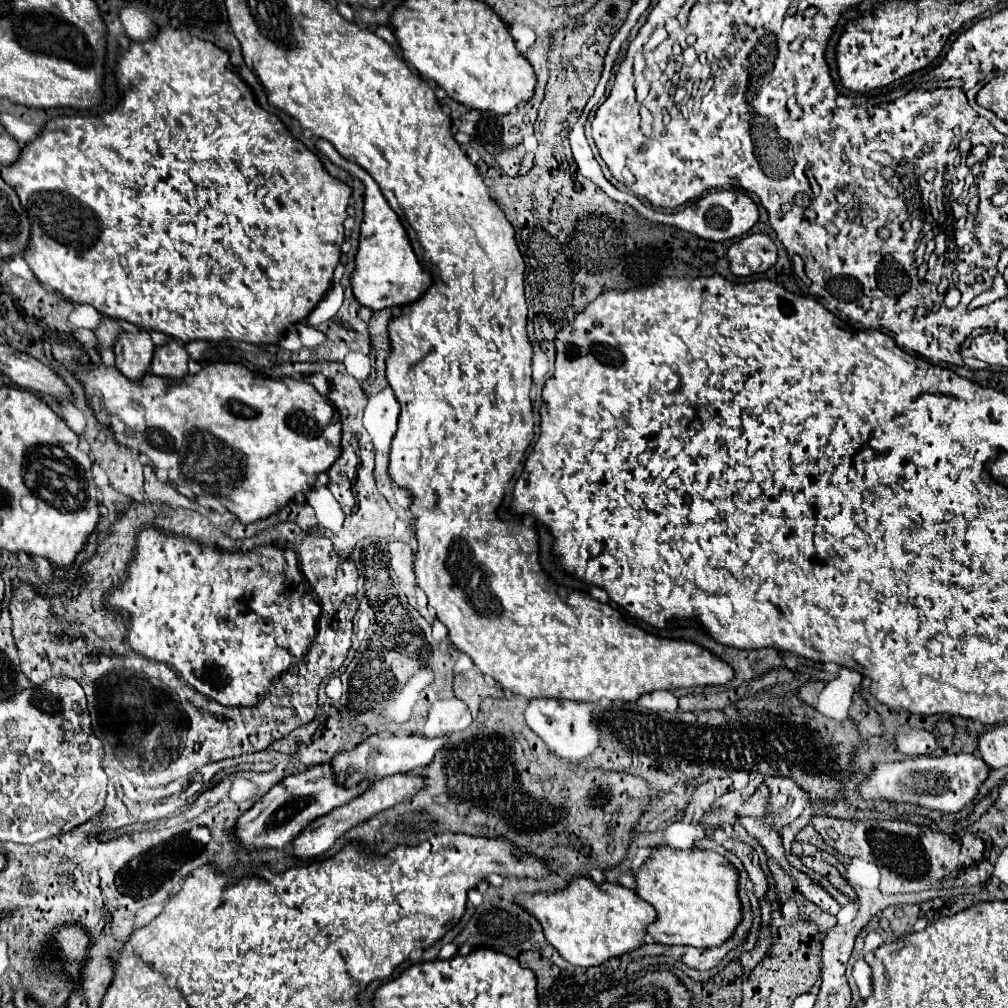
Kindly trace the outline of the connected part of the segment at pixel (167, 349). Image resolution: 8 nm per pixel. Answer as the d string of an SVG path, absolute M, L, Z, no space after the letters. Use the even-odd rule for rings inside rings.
M170 340L168 344L156 348L150 370L156 376L184 378L188 372L188 352L184 344L178 344L178 340Z

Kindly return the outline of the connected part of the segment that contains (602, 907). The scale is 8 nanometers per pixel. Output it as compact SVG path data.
M584 876L572 878L562 892L518 894L514 902L540 922L546 940L564 960L584 968L598 966L612 956L620 956L644 944L642 936L646 934L646 926L656 918L656 910L636 896L636 892L620 884L594 882Z

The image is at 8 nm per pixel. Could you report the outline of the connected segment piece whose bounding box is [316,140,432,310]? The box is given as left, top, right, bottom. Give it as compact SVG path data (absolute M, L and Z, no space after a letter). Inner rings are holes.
M318 140L316 148L324 156L328 156L336 166L346 168L348 172L352 172L366 184L364 218L362 218L362 226L360 226L360 248L358 248L358 256L356 256L356 270L352 276L352 288L354 288L356 300L362 306L372 308L372 310L384 310L384 308L394 308L394 306L404 306L404 304L416 302L432 286L432 276L418 262L404 226L400 224L396 212L384 200L378 184L374 182L374 178L368 172L364 172L364 168L346 160L344 156L340 156L340 152L328 140Z

